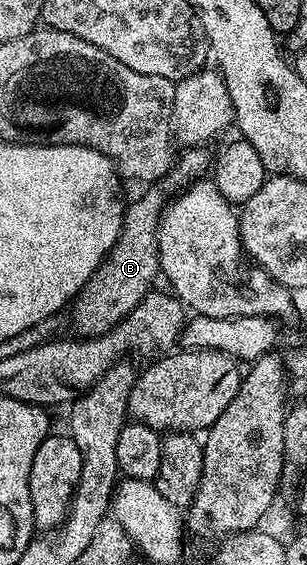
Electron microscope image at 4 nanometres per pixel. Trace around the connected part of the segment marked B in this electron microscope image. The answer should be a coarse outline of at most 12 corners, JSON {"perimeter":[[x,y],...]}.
{"perimeter":[[207,148],[179,154],[127,204],[122,231],[73,300],[83,338],[104,335],[159,278],[168,195],[203,178]]}

